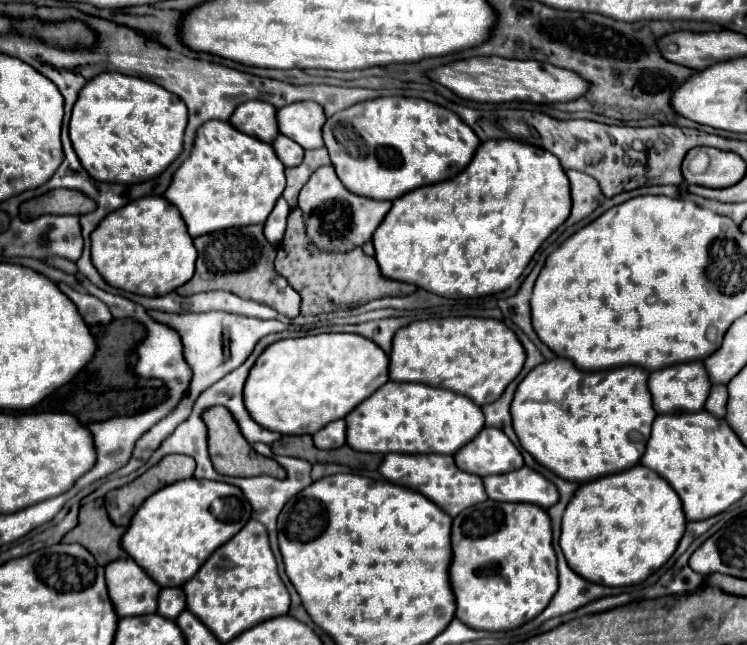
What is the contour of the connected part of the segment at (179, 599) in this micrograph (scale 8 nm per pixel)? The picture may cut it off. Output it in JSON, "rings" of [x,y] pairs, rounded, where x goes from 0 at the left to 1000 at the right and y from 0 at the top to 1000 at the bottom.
{"rings":[[[217,912],[214,924],[212,924],[212,952],[222,955],[228,961],[233,961],[233,955],[238,955],[238,949],[244,949],[249,943],[249,927],[244,912]]]}

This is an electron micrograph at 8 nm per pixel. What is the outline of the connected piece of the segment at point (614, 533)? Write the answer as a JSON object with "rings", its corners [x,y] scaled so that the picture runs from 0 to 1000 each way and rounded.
{"rings":[[[854,719],[843,729],[827,732],[822,738],[809,738],[795,747],[779,750],[763,775],[755,806],[750,850],[758,871],[774,893],[806,909],[849,909],[862,902],[873,887],[878,887],[905,853],[918,819],[918,803],[913,794],[913,778],[908,766],[881,738],[876,729]]]}

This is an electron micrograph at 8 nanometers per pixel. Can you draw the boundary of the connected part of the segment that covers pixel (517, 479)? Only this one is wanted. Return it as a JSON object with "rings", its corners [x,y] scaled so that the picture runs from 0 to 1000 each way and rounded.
{"rings":[[[707,722],[680,735],[648,738],[648,757],[656,775],[683,775],[683,778],[710,778],[723,788],[736,788],[747,778],[747,760],[726,735]]]}

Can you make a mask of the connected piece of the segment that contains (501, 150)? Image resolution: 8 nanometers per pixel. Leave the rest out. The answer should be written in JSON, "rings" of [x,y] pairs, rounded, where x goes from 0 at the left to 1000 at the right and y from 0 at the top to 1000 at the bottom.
{"rings":[[[683,214],[651,217],[640,226],[632,251],[613,273],[608,273],[605,279],[592,279],[586,285],[557,291],[554,298],[546,298],[546,301],[541,301],[541,304],[535,304],[525,313],[522,329],[517,332],[517,338],[511,341],[511,347],[503,353],[503,360],[498,366],[498,378],[501,378],[501,388],[503,388],[501,400],[503,400],[509,419],[517,431],[557,440],[562,447],[570,447],[570,450],[576,450],[581,456],[589,456],[589,459],[597,459],[597,462],[640,462],[640,459],[664,456],[664,453],[677,450],[680,443],[685,443],[693,434],[693,428],[701,422],[704,409],[710,406],[715,391],[723,384],[723,378],[763,335],[763,322],[766,322],[763,282],[760,282],[760,273],[752,264],[744,242],[739,242],[728,229],[701,223],[701,220],[693,220],[693,217],[683,217]]]}

